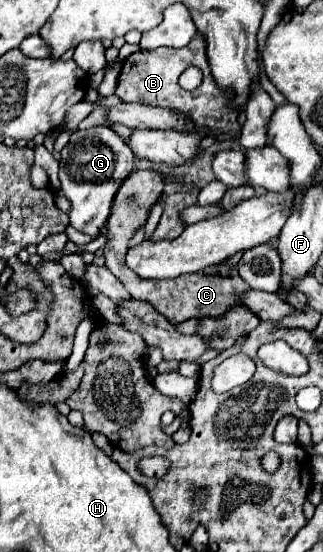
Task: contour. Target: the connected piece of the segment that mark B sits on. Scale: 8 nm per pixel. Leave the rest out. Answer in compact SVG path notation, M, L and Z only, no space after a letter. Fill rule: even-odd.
M197 34L185 48L157 48L157 50L139 50L131 54L121 68L119 80L117 80L117 90L115 96L119 96L123 102L139 102L139 104L149 104L149 106L159 106L167 110L177 110L185 118L193 120L193 124L203 130L211 132L211 136L219 142L229 140L239 136L239 122L237 122L237 112L231 110L229 106L229 96L223 94L207 64L205 56L205 40L201 34ZM197 66L203 72L203 84L195 88L193 92L187 92L179 86L179 76L185 68Z

